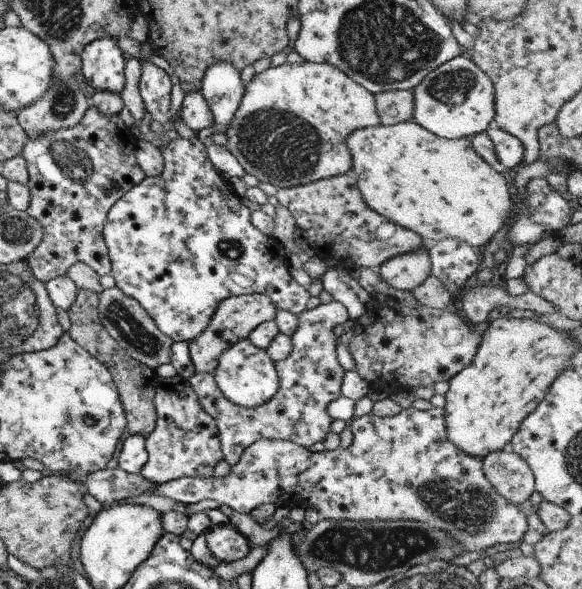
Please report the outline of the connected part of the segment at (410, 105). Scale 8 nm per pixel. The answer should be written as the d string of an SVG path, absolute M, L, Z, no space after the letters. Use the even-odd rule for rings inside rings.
M392 90L374 95L377 115L383 126L413 120L415 109L411 90Z

